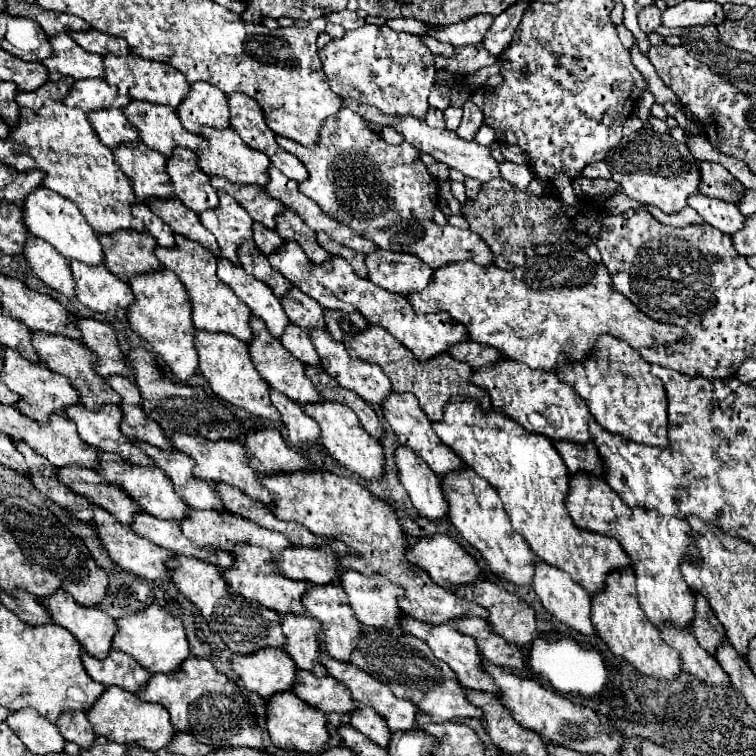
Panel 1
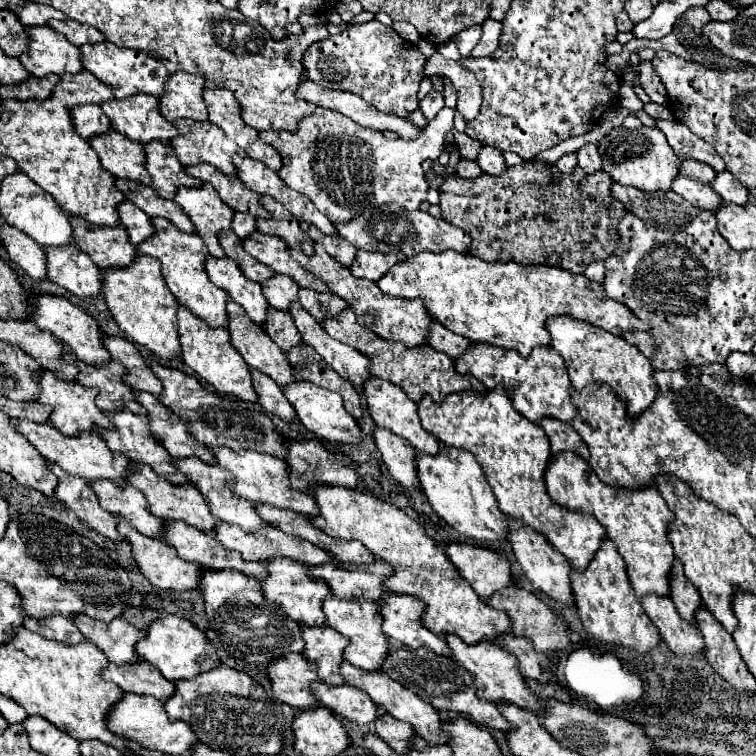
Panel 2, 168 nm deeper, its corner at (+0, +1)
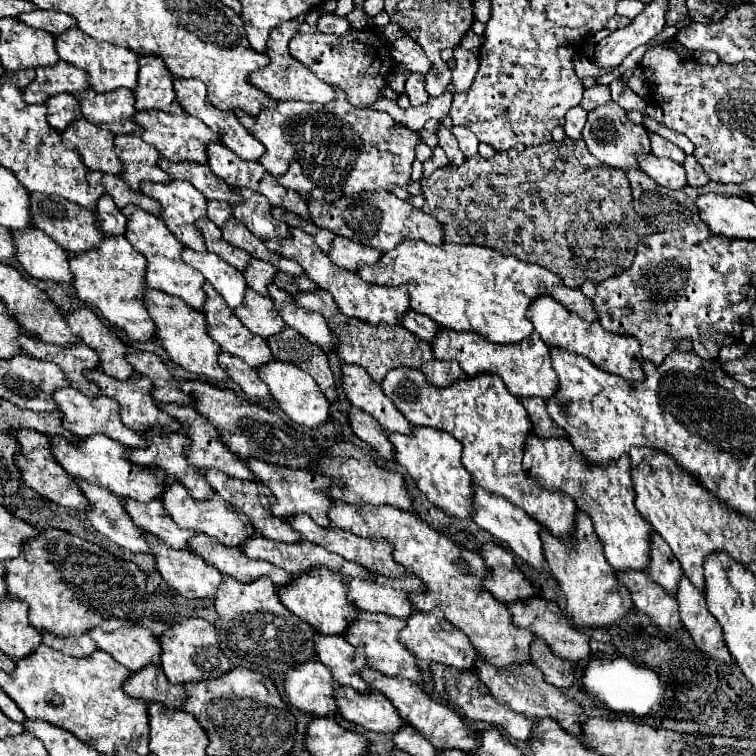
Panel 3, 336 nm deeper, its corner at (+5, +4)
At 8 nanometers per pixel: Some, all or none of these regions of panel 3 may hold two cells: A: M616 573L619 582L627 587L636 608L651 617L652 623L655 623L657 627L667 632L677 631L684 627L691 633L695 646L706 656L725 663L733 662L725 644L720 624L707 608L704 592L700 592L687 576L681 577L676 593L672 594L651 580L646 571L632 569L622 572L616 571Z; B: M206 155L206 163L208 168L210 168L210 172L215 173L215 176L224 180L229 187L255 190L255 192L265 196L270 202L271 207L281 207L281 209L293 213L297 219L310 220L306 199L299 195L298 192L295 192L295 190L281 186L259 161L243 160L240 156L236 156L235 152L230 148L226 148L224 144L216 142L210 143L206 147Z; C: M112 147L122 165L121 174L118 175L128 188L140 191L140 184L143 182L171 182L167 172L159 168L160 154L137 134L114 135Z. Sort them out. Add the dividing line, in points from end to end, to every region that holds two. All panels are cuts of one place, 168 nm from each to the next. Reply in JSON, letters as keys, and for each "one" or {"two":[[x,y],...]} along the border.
{"A":{"two":[[675,594],[678,610],[682,626]]},"B":"one","C":"one"}

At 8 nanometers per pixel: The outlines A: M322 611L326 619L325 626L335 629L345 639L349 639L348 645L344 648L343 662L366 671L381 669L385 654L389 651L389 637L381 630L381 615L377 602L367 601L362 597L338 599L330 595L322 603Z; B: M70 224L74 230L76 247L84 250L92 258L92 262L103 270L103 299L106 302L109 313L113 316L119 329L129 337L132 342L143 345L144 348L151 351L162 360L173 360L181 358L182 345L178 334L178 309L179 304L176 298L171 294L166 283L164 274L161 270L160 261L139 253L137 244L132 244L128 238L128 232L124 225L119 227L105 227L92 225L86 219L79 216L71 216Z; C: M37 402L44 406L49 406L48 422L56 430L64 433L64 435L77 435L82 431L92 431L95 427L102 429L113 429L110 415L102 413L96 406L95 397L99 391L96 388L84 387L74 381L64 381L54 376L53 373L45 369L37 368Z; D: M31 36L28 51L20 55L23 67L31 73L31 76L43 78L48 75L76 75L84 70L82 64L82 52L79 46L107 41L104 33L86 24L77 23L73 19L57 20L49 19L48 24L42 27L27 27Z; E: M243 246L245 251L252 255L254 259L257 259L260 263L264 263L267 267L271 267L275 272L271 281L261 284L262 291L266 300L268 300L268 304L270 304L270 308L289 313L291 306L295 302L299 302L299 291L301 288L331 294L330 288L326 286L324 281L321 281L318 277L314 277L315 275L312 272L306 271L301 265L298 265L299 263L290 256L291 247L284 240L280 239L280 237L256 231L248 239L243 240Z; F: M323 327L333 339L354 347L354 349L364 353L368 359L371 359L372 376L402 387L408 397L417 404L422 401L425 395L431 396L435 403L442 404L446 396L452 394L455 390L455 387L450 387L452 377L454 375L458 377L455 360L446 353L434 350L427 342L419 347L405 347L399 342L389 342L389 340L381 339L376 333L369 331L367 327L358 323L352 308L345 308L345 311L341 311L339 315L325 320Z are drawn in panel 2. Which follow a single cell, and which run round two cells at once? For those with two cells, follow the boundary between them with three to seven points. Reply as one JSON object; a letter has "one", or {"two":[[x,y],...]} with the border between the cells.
{"A":"one","B":{"two":[[139,253],[128,266],[119,266],[104,271]]},"C":"one","D":{"two":[[46,24],[61,32],[78,46]]},"E":{"two":[[275,274],[279,272],[291,277],[300,288]]},"F":"one"}

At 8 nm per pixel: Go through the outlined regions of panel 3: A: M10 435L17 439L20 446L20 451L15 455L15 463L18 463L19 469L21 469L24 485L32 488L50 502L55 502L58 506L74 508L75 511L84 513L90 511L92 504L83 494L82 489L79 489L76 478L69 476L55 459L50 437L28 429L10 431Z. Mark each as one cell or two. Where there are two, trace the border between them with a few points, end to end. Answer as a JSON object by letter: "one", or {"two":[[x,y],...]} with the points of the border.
{"A":"one"}

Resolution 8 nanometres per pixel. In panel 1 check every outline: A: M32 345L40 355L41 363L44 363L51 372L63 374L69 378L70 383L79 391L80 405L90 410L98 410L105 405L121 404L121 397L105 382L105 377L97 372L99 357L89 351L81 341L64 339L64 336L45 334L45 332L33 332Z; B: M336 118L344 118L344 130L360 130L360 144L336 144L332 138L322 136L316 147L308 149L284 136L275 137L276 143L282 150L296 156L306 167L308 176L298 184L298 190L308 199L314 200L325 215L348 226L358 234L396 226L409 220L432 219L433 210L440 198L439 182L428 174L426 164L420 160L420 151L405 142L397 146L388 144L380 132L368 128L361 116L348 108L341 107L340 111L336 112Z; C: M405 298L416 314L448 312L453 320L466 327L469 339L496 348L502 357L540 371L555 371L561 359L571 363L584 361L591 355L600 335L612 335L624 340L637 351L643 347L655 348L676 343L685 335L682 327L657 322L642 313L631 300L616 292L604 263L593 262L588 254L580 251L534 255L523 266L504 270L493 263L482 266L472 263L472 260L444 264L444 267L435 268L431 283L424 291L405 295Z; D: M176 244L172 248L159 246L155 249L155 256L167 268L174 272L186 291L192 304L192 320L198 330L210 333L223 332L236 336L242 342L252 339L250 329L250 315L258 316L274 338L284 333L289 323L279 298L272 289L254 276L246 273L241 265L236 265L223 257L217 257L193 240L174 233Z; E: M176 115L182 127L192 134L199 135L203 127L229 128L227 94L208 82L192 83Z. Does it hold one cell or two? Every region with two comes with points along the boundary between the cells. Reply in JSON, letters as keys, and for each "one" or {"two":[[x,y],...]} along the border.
{"A":"one","B":"one","C":"one","D":{"two":[[217,257],[216,275],[248,308],[251,314]]},"E":"one"}

